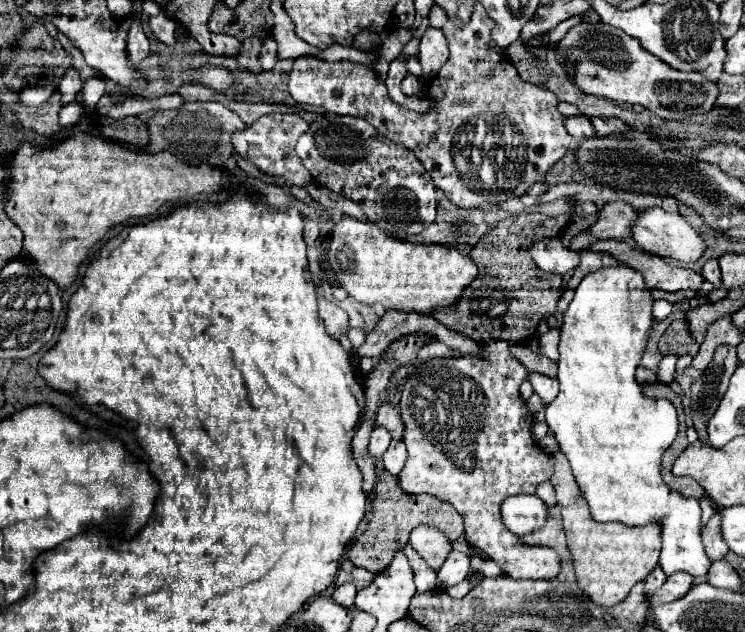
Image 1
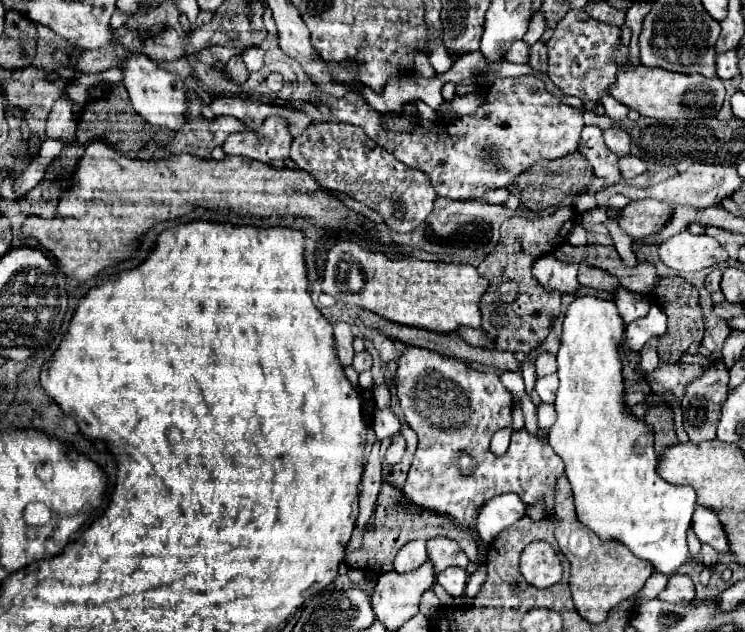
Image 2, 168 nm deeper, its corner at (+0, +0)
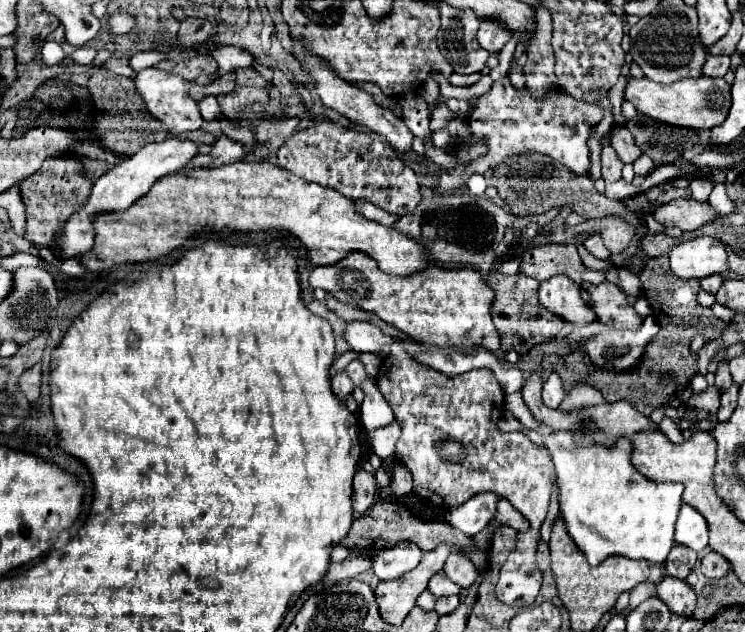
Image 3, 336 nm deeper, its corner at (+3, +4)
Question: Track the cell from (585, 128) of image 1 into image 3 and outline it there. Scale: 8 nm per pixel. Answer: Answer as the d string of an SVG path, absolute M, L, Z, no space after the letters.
M603 146L601 164L603 164L603 180L605 180L605 182L615 182L615 180L621 178L623 162L619 160L619 156L613 152L611 146Z

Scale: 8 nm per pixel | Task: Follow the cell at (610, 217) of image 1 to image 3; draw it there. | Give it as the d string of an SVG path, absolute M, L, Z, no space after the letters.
M677 198L659 206L653 216L665 228L679 226L681 230L697 230L721 218L721 214L709 202L697 202L695 198Z

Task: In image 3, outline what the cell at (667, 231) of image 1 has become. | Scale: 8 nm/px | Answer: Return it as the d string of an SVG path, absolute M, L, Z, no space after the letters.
M709 236L687 240L669 252L673 274L681 280L707 278L729 272L725 246Z

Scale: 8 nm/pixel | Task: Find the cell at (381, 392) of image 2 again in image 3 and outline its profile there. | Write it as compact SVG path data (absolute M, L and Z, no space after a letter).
M353 360L349 362L349 366L345 368L345 372L349 374L349 378L359 386L359 382L363 382L367 378L367 372L365 372L365 366L361 360Z

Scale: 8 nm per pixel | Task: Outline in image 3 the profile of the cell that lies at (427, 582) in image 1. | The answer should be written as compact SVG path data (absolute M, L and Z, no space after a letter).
M401 542L401 544L385 548L383 552L371 556L371 564L379 580L393 580L413 570L419 564L421 556L423 552L415 544Z

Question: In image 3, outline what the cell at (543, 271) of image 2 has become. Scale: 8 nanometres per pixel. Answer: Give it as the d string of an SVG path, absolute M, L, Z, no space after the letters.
M557 276L541 284L539 302L545 310L549 310L565 322L577 326L595 322L595 312L581 300L581 290L573 288L573 284L565 280L565 276Z

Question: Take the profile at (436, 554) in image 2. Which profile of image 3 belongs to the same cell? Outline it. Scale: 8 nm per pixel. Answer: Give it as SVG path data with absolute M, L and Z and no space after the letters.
M449 556L449 564L445 564L445 574L461 588L469 588L479 578L479 570L467 556Z

